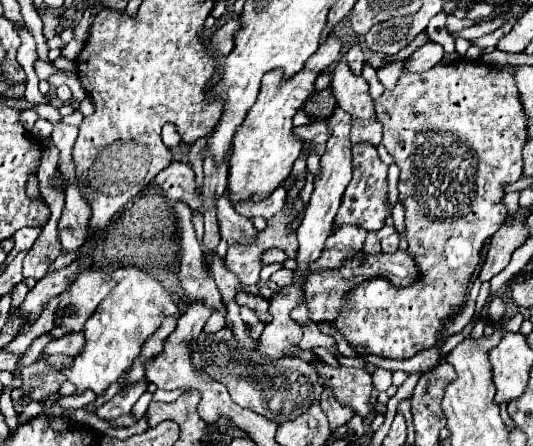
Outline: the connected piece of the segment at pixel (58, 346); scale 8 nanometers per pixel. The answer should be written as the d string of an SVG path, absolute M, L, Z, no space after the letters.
M81 332L67 334L67 336L61 336L61 338L53 338L43 348L43 354L67 354L67 356L75 356L77 352L81 352L83 342L85 342L85 338L83 338Z

